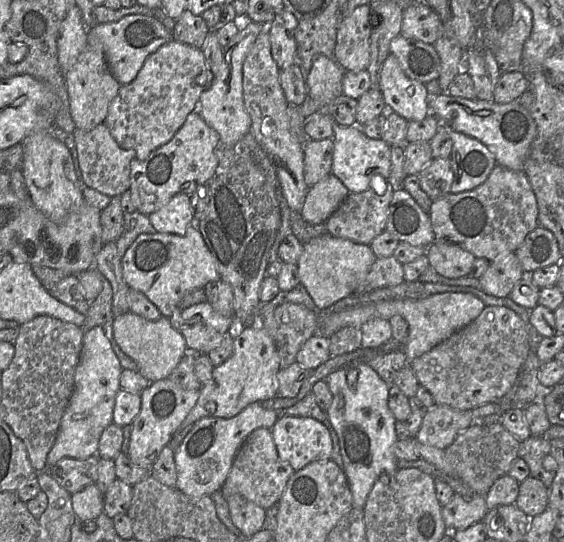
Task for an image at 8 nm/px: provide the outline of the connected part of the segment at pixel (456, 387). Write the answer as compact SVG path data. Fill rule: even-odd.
M485 306L468 325L415 358L411 369L420 386L431 393L435 403L459 410L473 410L487 403L498 402L515 385L528 354L528 334L520 317L507 307Z

